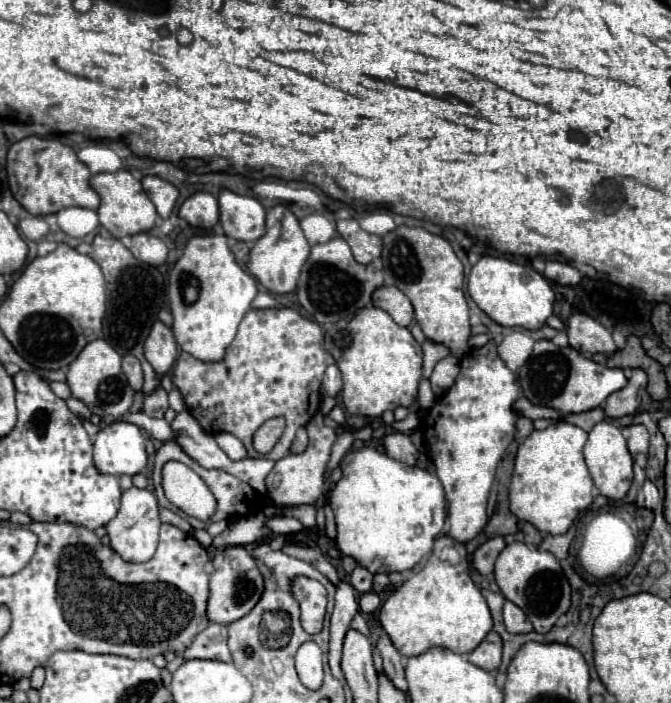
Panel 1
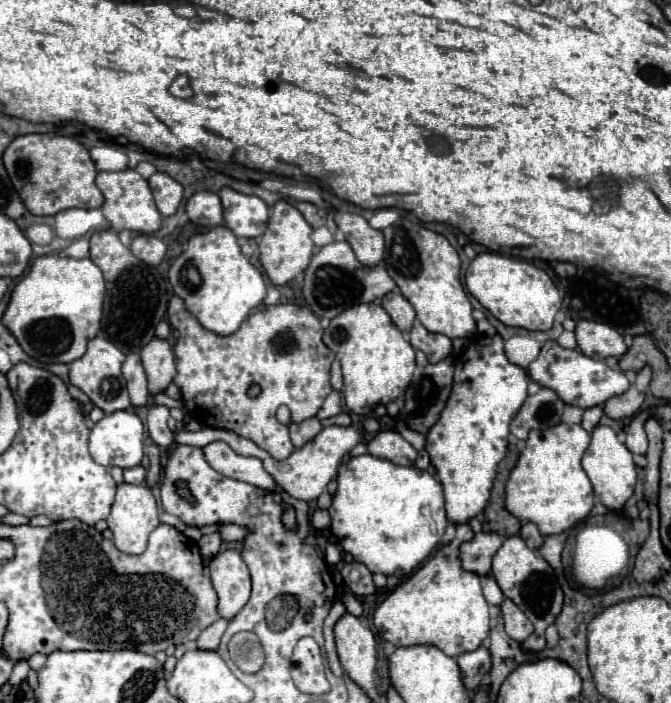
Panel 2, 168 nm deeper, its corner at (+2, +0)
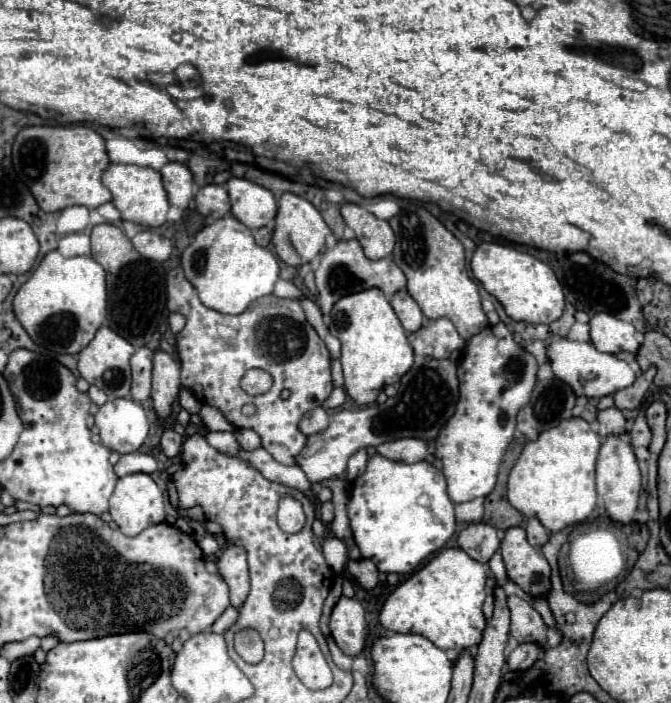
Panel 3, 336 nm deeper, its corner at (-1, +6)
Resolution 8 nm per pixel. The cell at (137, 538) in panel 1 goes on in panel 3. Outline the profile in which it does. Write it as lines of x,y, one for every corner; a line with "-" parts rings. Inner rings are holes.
147,473
125,475
109,499
109,513
123,535
135,537
149,527
151,515
161,515
165,521
161,489

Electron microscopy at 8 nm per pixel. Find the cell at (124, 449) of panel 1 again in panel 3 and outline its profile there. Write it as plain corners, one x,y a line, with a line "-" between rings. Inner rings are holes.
129,397
101,405
95,415
95,425
99,427
101,445
121,455
139,451
149,435
149,421
141,403

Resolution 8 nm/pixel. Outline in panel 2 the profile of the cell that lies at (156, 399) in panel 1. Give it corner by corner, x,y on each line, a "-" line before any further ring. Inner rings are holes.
152,405
148,409
148,431
156,445
168,449
174,445
174,433
168,429
166,421
170,417
170,409
164,405

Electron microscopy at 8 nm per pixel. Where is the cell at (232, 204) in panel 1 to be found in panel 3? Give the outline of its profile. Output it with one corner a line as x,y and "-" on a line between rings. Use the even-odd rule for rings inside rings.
233,177
225,183
225,189
231,199
233,217
245,223
245,227
259,229
265,227
269,221
273,221
277,213
275,197
265,187
251,183
247,179

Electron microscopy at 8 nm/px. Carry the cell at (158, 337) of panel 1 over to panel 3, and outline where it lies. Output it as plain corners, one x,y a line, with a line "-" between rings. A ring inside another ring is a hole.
157,349
153,355
153,391
151,399
161,419
171,415
171,405
179,393
179,363
165,351

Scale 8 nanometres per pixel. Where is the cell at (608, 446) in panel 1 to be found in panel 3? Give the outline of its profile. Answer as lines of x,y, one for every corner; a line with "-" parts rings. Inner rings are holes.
607,435
597,457
597,493
603,499
611,521
619,521
619,523
633,521
639,491
641,491
641,471
639,471
633,447
625,437

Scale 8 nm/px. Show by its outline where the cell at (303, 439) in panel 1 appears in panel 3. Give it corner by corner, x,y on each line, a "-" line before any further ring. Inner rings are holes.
317,407
317,409
313,409
313,411
309,411
309,413
303,415
303,419
299,421
299,429
301,429
301,433
305,437
309,437
313,433
323,431
327,427
327,423
329,423
329,417
327,417
325,409

